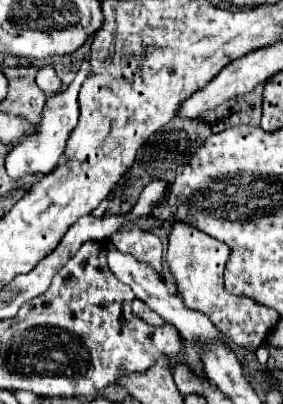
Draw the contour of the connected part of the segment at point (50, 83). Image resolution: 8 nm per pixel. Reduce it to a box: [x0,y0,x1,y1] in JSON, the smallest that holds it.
[37,66,61,98]

